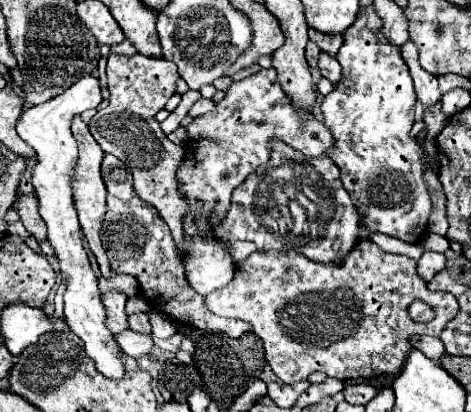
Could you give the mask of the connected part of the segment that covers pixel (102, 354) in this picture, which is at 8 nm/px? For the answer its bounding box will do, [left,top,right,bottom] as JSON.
[17,75,125,379]

